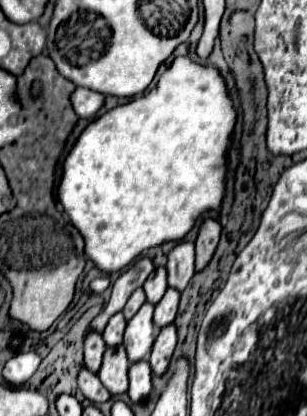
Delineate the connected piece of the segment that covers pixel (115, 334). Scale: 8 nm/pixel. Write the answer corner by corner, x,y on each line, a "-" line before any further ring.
121,312
115,314
109,320
109,324
107,324
105,332
103,332
103,340
107,342
109,348
111,346
119,346
123,342
123,330
125,330
125,326
127,326
127,320
125,320
125,316

